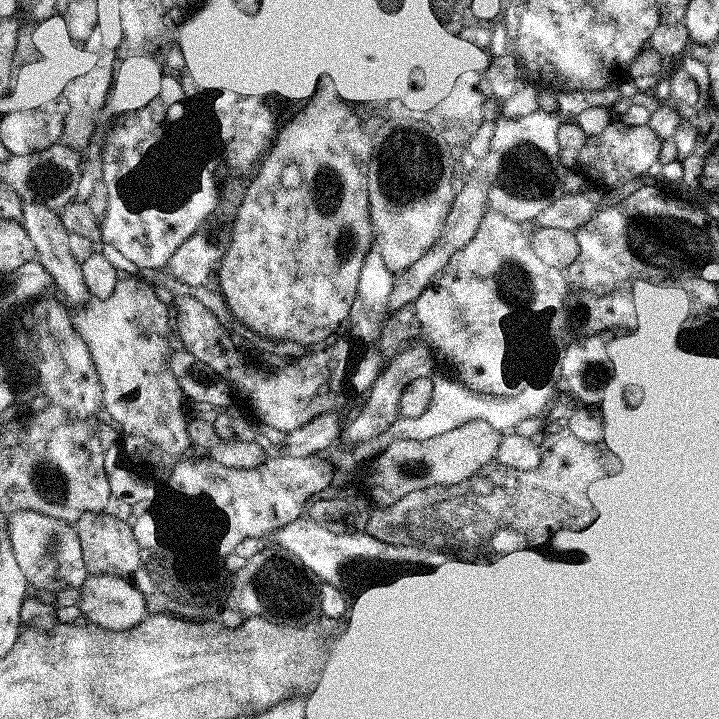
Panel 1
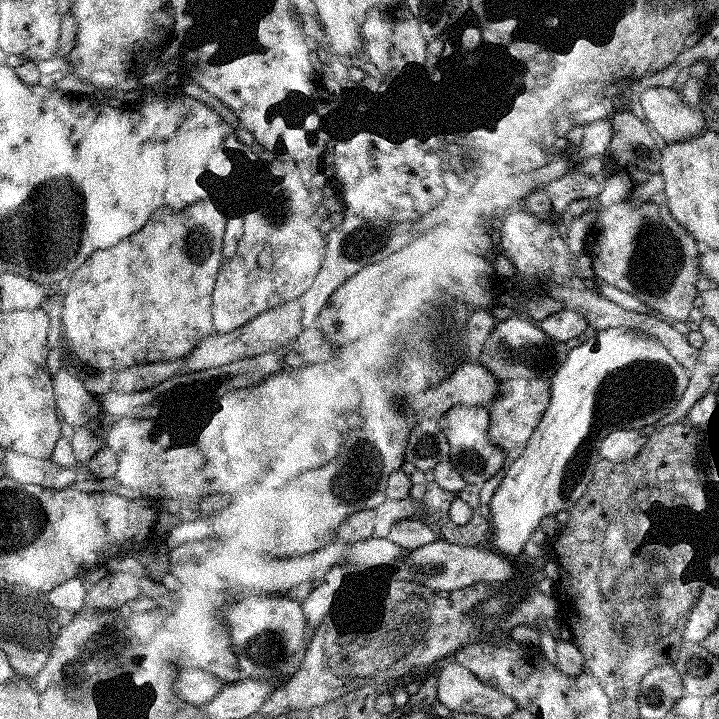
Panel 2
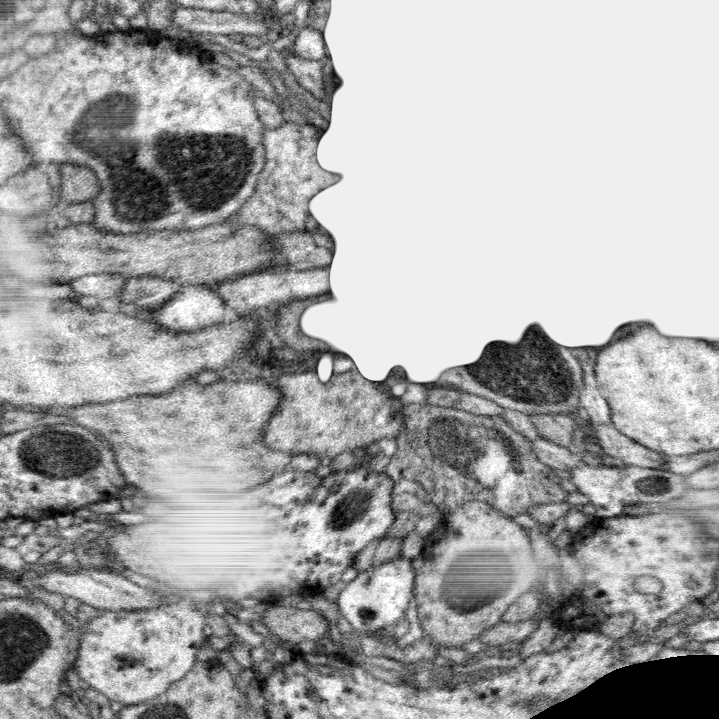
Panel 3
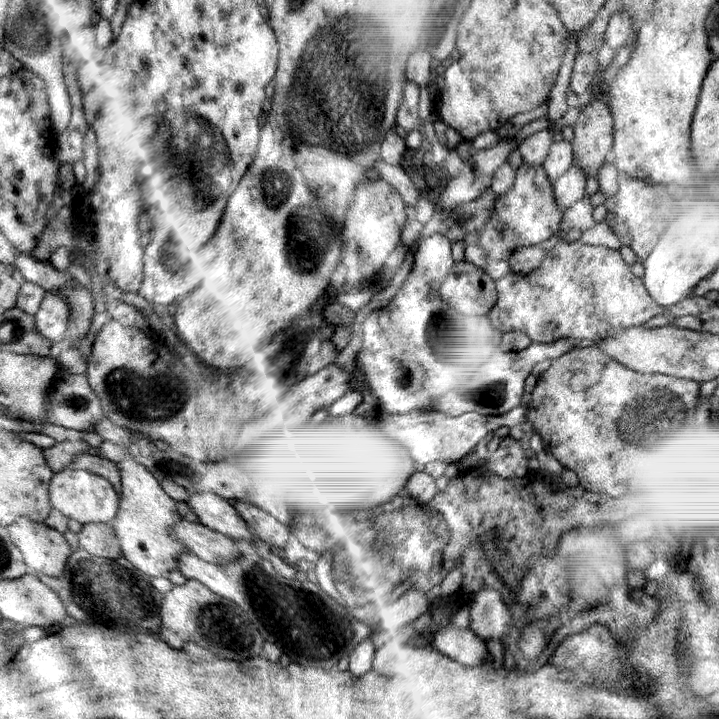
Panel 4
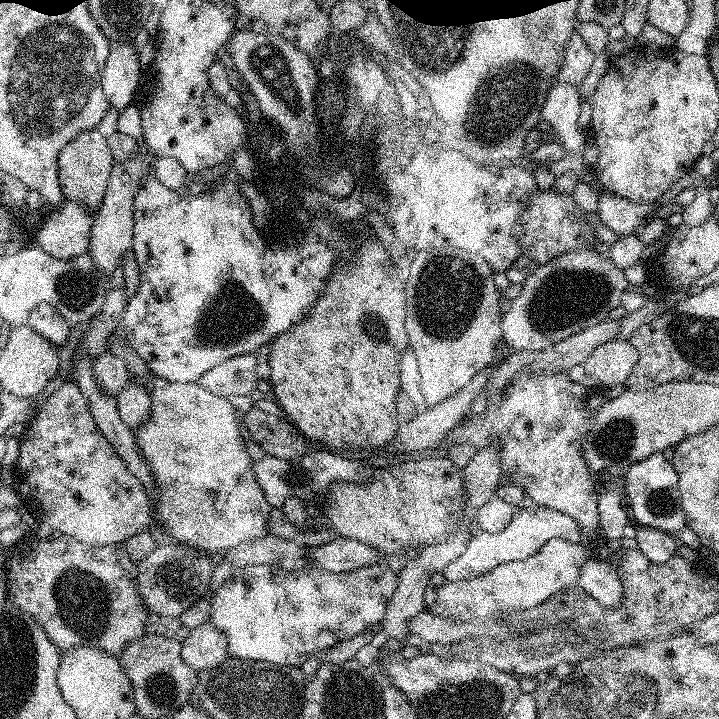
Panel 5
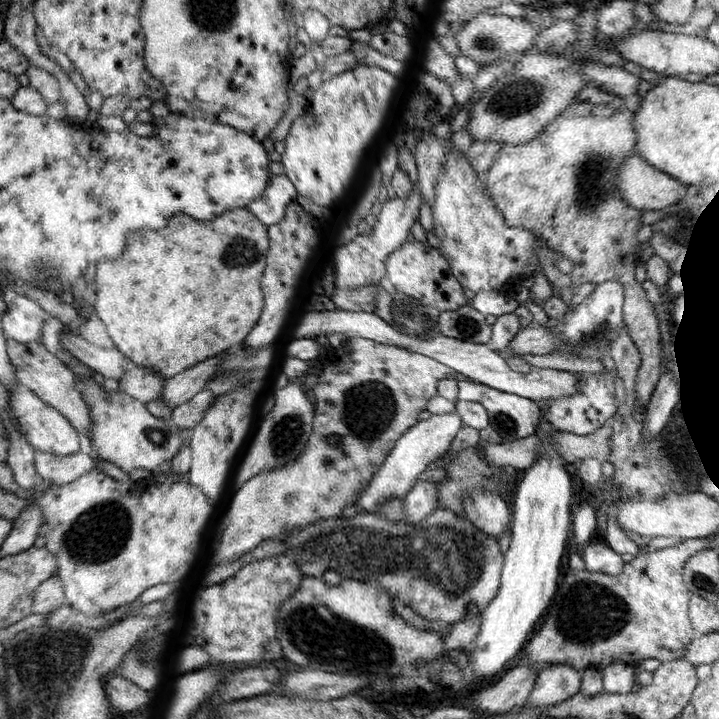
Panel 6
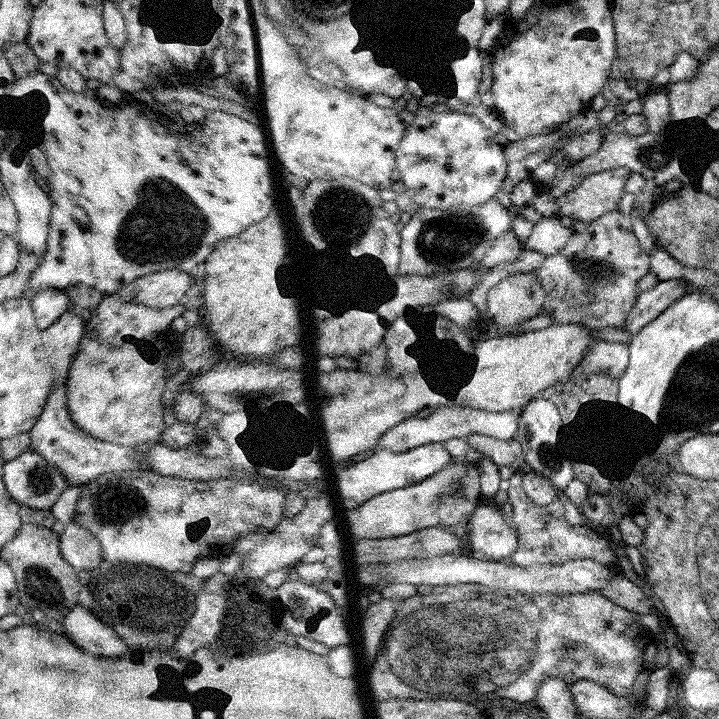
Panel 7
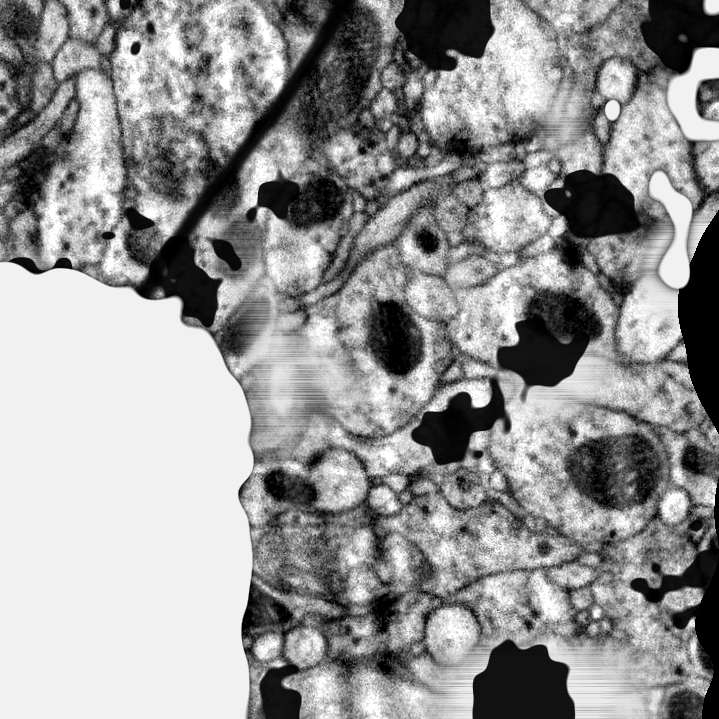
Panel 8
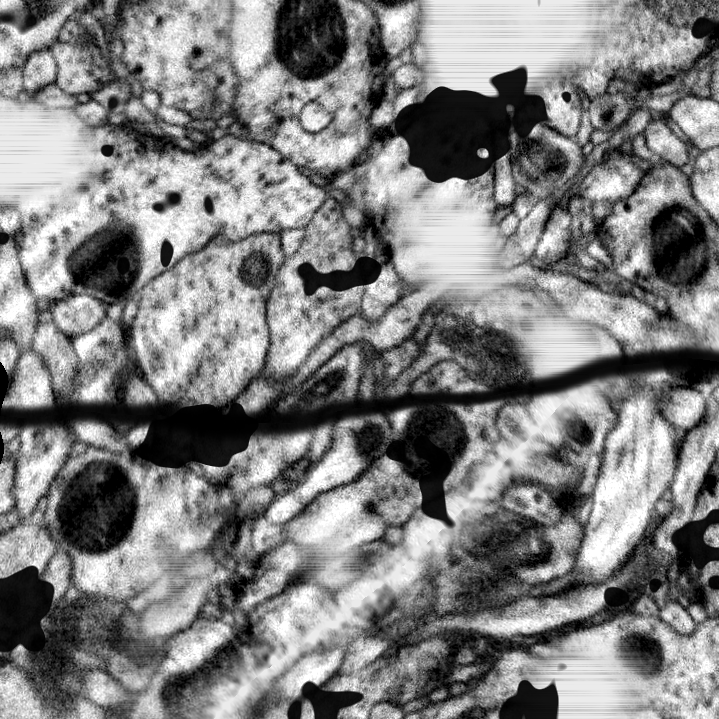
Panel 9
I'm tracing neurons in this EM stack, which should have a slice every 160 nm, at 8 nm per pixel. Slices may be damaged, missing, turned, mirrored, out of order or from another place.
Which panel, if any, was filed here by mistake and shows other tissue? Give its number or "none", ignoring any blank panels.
3

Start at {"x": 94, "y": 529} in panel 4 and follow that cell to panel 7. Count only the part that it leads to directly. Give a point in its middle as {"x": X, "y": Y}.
{"x": 82, "y": 548}

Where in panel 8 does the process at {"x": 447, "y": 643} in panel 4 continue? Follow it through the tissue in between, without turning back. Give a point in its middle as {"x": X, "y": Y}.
{"x": 427, "y": 673}

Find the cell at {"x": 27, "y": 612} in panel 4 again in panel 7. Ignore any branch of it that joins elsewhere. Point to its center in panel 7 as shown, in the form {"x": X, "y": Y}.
{"x": 82, "y": 627}

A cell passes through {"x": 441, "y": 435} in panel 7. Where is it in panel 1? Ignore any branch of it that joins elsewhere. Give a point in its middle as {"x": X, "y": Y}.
{"x": 415, "y": 397}

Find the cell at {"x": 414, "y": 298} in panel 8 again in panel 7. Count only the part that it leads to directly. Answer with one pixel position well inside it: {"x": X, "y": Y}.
{"x": 522, "y": 297}

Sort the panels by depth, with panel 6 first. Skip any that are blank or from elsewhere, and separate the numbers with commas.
6, 9, 2, 7, 5, 1, 8, 4

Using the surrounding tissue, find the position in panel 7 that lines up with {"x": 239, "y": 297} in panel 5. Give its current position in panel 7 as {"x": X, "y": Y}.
{"x": 178, "y": 200}

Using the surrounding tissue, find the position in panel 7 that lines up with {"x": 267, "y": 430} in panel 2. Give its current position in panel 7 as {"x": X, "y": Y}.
{"x": 335, "y": 436}

